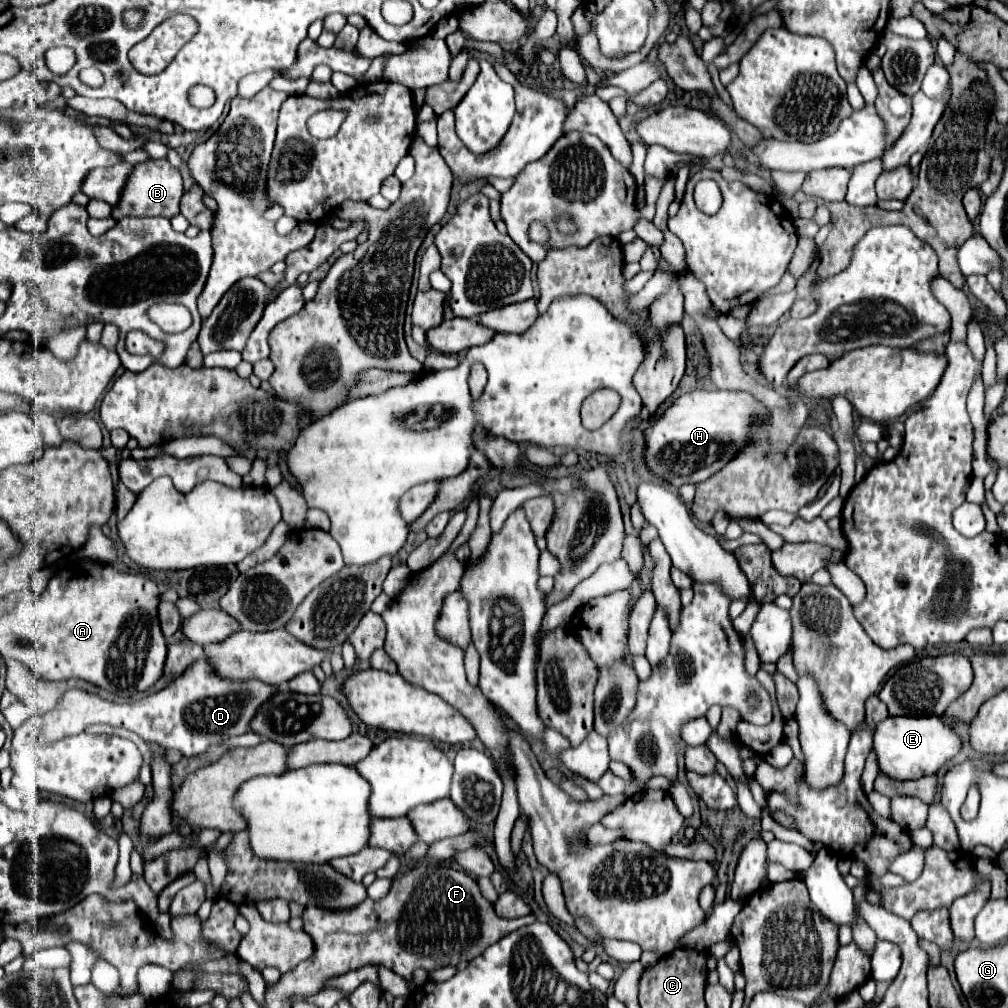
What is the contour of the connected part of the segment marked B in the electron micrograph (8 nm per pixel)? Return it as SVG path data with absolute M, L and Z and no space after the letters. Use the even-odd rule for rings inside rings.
M148 160L144 164L136 164L132 176L126 182L124 194L118 202L118 206L114 206L112 210L112 218L120 220L126 216L164 216L164 218L172 218L180 212L180 198L182 198L184 190L182 190L182 176L176 168L172 168L168 164L168 160Z

